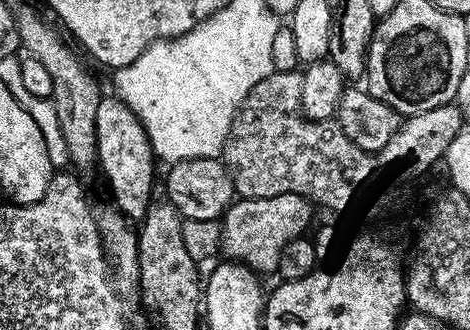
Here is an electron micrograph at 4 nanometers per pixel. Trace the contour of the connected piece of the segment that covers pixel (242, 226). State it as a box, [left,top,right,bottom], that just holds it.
[220,195,314,275]

